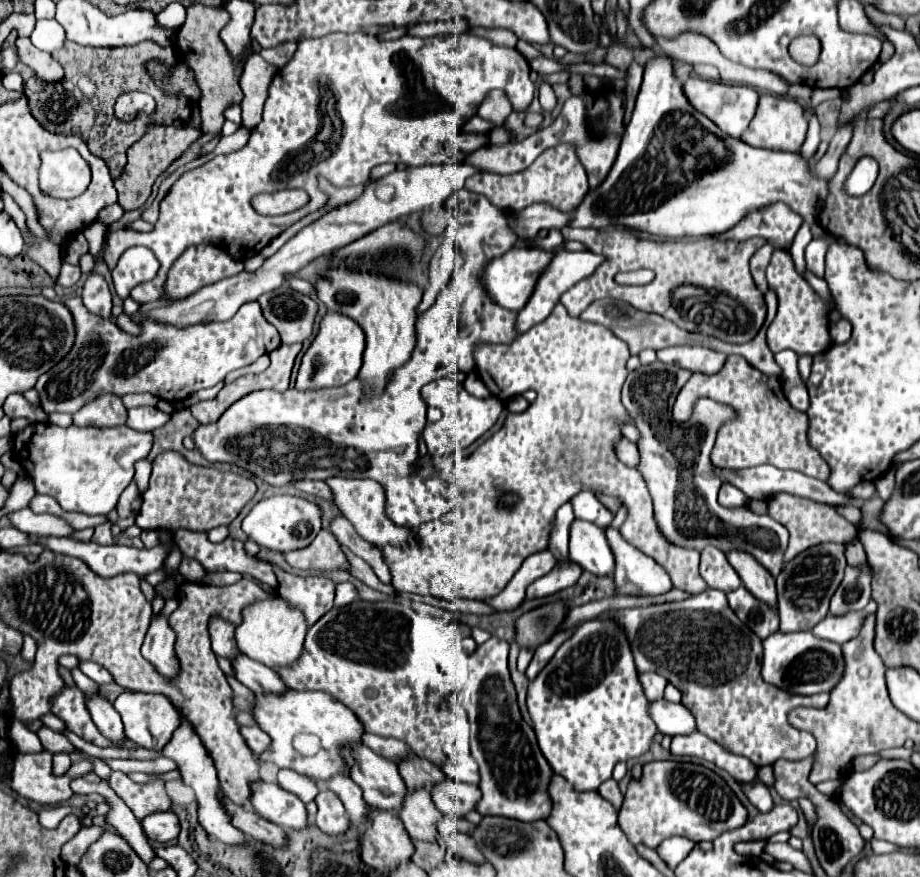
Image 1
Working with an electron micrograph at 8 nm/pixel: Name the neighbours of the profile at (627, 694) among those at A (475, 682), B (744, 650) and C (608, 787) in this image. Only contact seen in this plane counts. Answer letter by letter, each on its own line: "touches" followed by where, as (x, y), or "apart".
A: touches (540, 750)
B: touches (627, 638)
C: touches (602, 782)

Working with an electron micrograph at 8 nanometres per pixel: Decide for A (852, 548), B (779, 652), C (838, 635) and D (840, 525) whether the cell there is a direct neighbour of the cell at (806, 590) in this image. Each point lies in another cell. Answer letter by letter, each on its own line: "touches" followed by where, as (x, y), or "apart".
A: touches (844, 555)
B: touches (795, 631)
C: touches (820, 620)
D: touches (813, 547)

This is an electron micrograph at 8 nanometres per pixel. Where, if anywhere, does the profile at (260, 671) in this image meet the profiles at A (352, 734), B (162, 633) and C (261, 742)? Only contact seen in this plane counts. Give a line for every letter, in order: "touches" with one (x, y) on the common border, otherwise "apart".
A: touches (271, 691)
B: apart
C: apart

